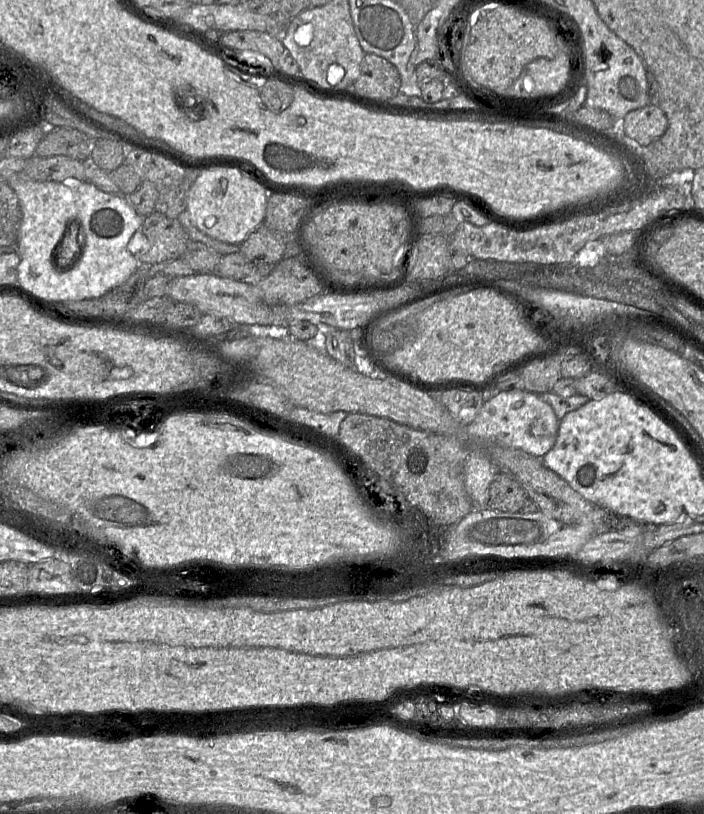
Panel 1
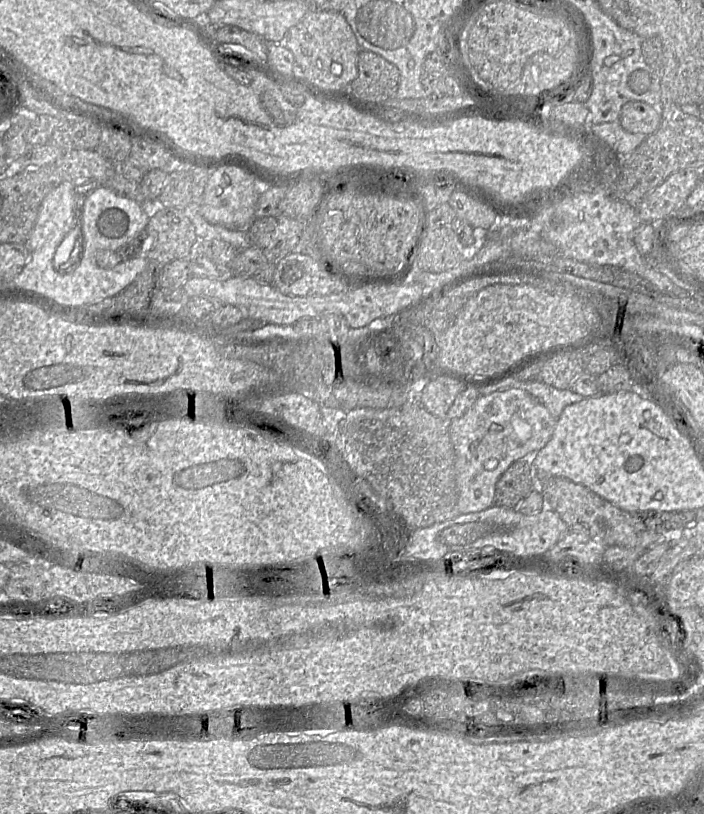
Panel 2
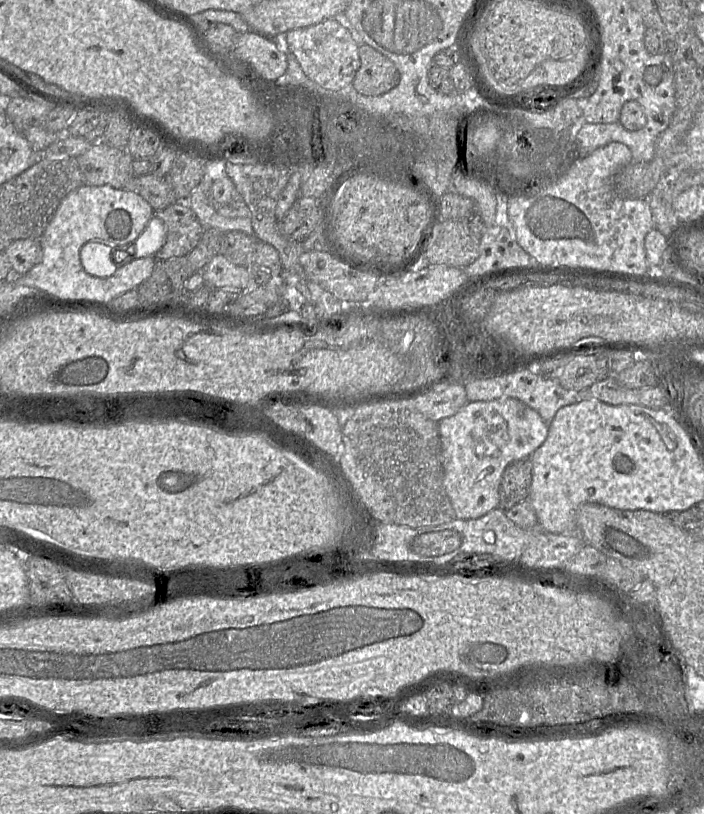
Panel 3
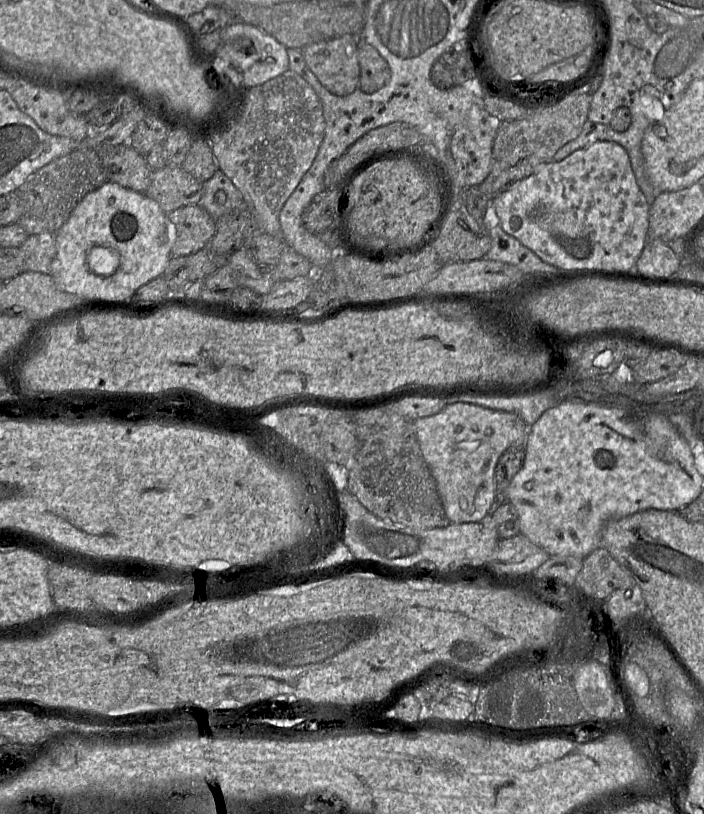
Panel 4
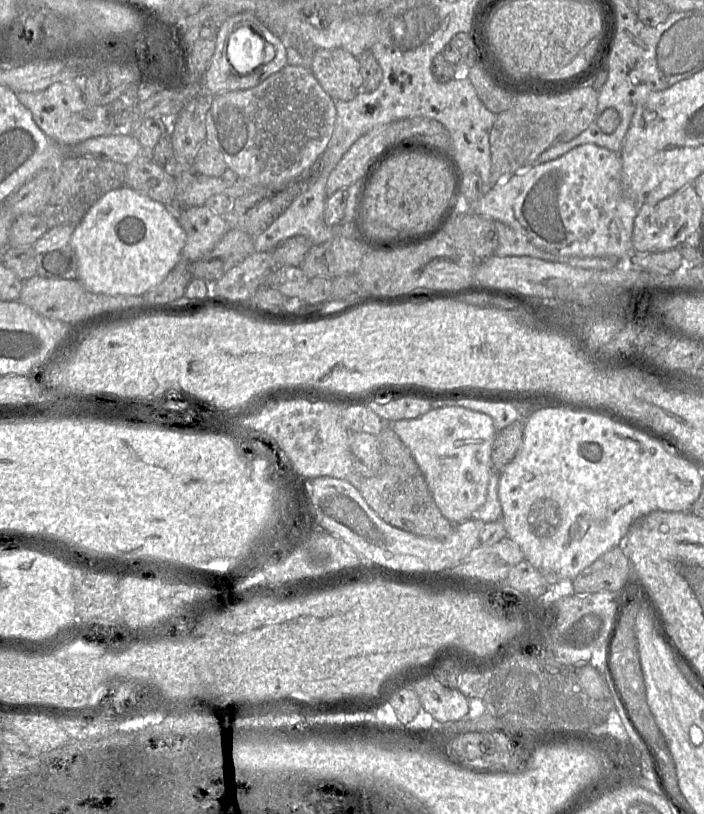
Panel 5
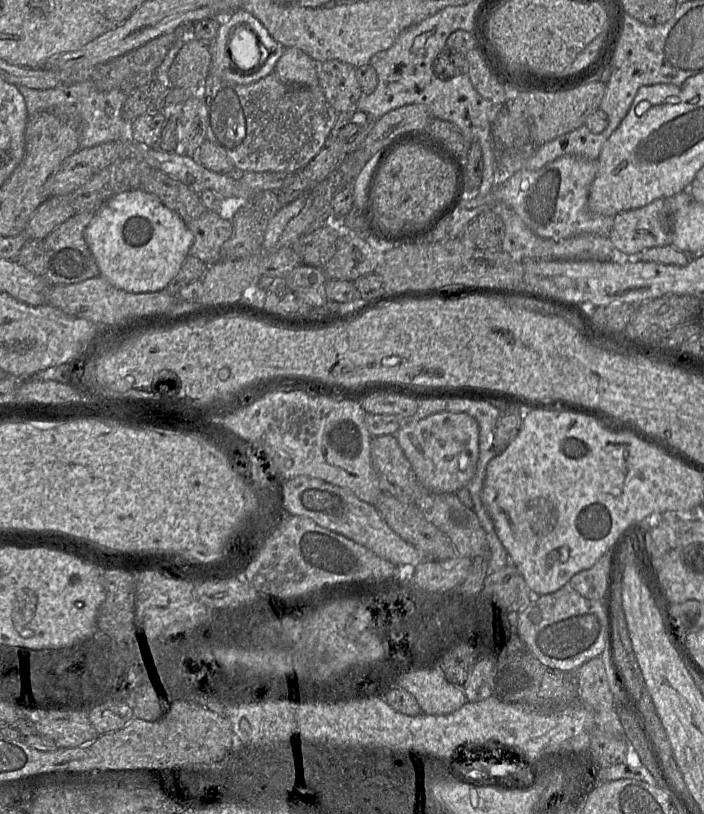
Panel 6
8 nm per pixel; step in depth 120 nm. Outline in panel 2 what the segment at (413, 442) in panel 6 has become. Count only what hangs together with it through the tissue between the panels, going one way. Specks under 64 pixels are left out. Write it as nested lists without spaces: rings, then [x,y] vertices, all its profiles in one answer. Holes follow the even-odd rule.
[[[517,388],[480,396],[464,415],[451,420],[449,434],[455,453],[455,476],[460,514],[476,513],[493,506],[498,479],[514,462],[531,452],[538,452],[548,443],[554,432],[556,420],[536,398]]]

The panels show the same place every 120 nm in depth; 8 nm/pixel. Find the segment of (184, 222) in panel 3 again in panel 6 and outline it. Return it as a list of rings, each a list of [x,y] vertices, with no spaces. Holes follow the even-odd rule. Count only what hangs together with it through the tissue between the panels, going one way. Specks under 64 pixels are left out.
[[[207,210],[186,225],[194,236],[189,255],[198,258],[207,265],[218,262],[221,247],[232,235],[232,221],[221,216],[218,212]]]

